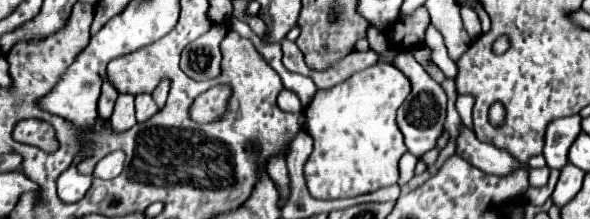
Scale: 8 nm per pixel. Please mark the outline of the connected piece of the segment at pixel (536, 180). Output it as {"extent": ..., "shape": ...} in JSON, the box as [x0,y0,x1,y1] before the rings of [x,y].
{"extent":[529,166,549,186],"shape":[[[547,166],[545,168],[535,168],[529,174],[529,184],[531,186],[545,186],[547,180],[549,180],[549,168]]]}

